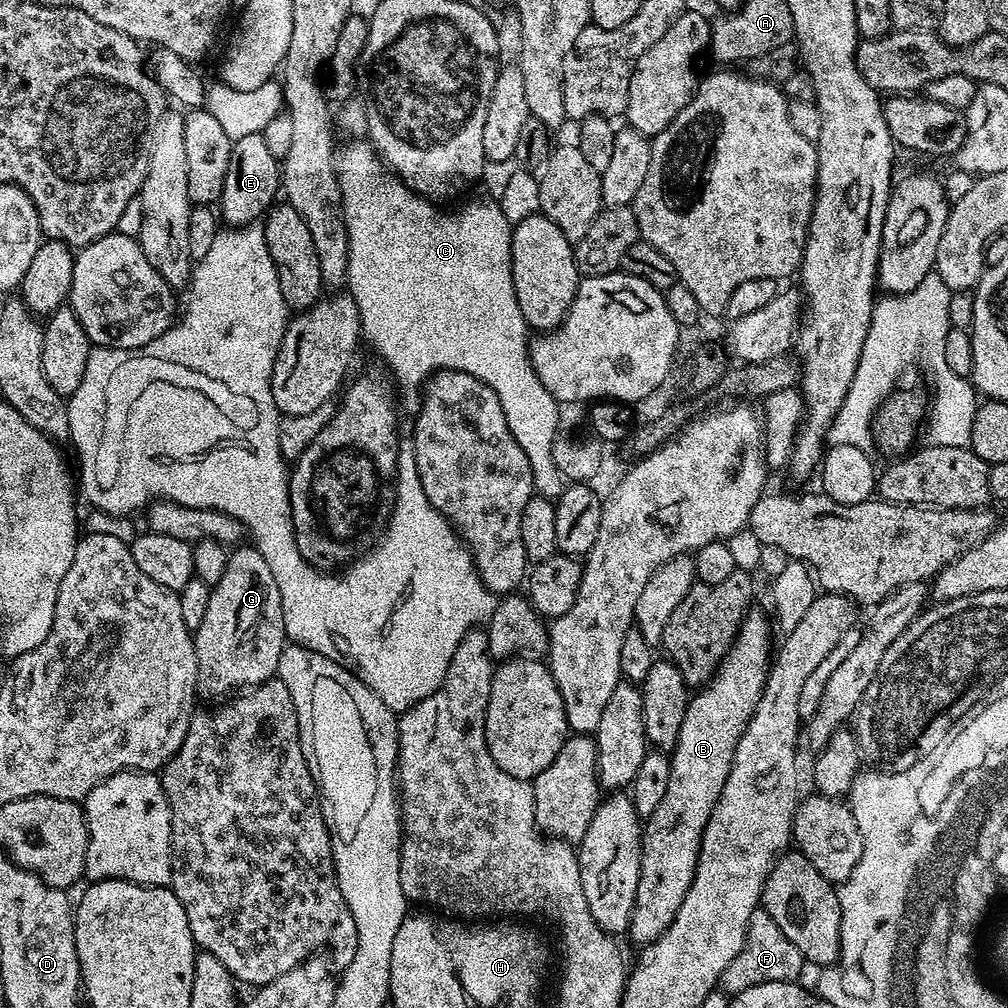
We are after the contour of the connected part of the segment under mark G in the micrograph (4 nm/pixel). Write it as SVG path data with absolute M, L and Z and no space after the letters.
M255 546L247 547L231 549L222 578L211 585L210 606L206 606L202 626L194 630L196 686L201 697L228 698L241 690L251 690L264 684L276 676L278 658L282 658L286 637L278 582L274 582L274 574L270 574L270 566L266 566L266 558L262 558L260 551Z

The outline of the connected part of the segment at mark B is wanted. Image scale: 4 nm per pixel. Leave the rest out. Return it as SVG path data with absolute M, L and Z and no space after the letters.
M757 610L749 611L738 630L736 640L730 646L724 660L716 668L712 679L699 689L700 692L691 697L686 706L686 718L682 718L682 730L678 730L678 742L673 746L670 759L670 783L658 810L647 817L642 828L640 849L642 850L642 870L638 878L638 894L634 902L632 920L628 923L627 935L639 946L654 943L674 922L678 914L678 906L682 906L682 898L686 898L686 890L690 890L690 882L694 878L694 870L700 853L700 843L706 822L710 822L710 814L722 794L722 786L726 786L726 778L730 774L730 766L734 762L734 750L758 706L764 693L764 680L768 677L770 652L768 656L768 639L774 636L774 628L769 617Z

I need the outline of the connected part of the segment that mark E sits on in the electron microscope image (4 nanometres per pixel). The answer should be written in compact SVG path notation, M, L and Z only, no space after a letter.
M255 132L246 134L246 138L238 138L232 145L230 166L226 170L226 182L218 201L223 223L228 226L255 225L273 207L281 188L282 164L274 154L270 154L264 135Z

